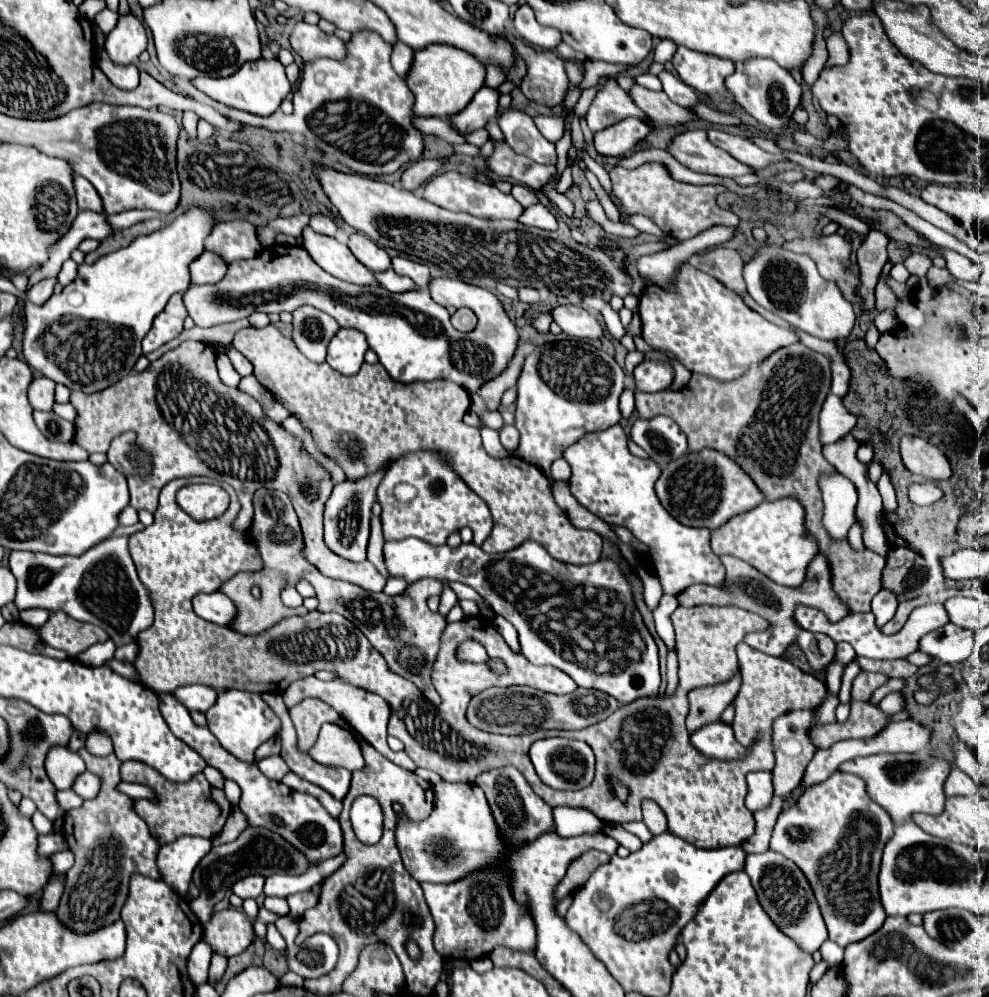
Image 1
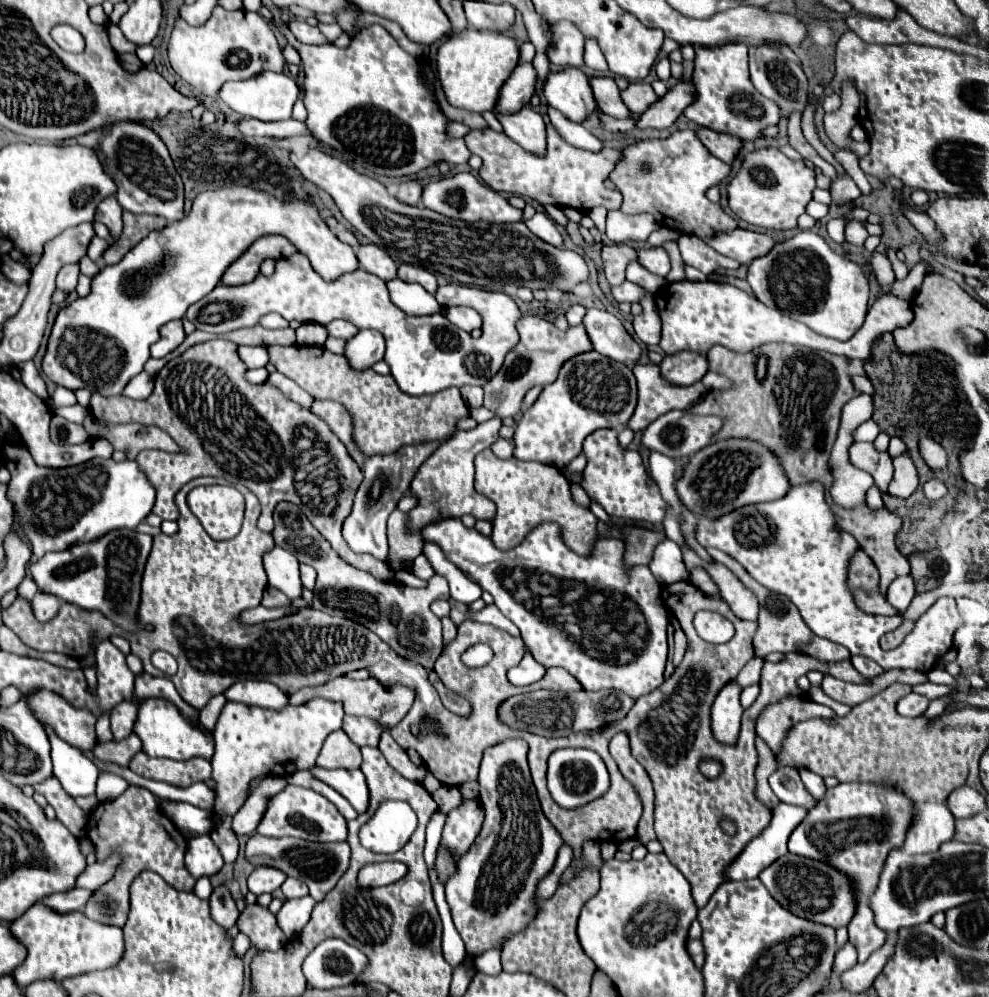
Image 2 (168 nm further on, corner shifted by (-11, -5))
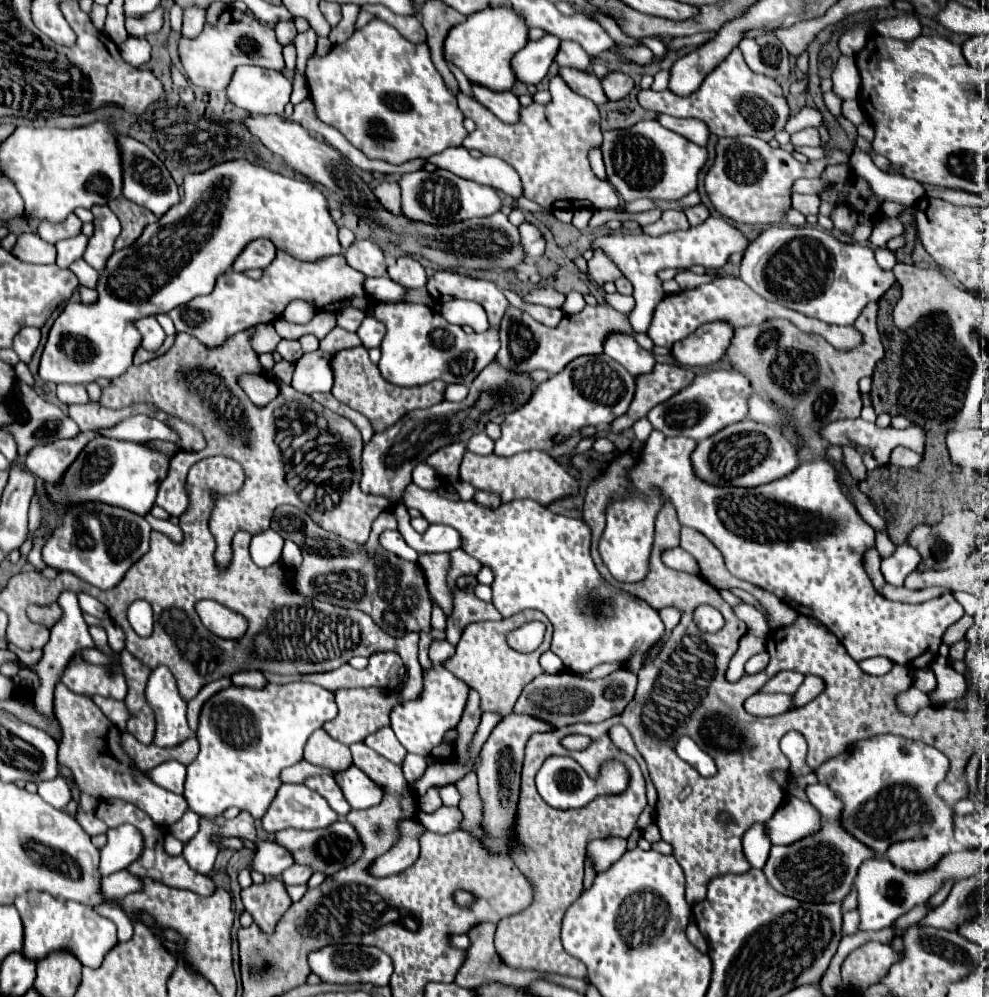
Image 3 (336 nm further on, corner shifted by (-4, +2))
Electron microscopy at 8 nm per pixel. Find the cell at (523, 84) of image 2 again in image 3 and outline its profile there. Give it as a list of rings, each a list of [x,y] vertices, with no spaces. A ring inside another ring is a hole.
[[[544,35],[538,41],[528,41],[528,45],[516,53],[512,67],[516,71],[516,79],[526,85],[538,85],[542,77],[548,73],[556,53],[560,47],[560,39],[556,35]]]

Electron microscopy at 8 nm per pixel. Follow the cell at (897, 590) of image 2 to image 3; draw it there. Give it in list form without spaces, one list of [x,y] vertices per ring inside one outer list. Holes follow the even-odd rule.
[[[900,543],[892,555],[882,559],[882,573],[890,585],[902,585],[906,575],[910,575],[920,561],[920,553],[910,543]]]

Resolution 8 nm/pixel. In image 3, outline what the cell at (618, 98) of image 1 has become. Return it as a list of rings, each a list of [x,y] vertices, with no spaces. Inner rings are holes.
[[[560,69],[558,75],[564,79],[564,83],[576,91],[578,95],[582,97],[588,97],[592,99],[596,105],[608,101],[604,91],[602,91],[602,85],[600,85],[600,79],[592,73],[580,73],[580,71],[574,71],[574,69]]]

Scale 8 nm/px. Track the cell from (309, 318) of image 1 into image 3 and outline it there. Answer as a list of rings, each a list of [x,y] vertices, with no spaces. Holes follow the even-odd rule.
[[[346,307],[346,309],[340,309],[338,311],[338,325],[342,329],[348,329],[348,331],[356,331],[360,327],[360,323],[364,321],[366,313],[362,309],[354,309],[354,307]]]

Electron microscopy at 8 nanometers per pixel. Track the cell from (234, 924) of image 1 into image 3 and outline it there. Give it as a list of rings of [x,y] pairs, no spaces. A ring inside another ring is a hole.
[[[274,877],[260,885],[250,885],[248,889],[242,889],[242,903],[244,909],[252,913],[254,921],[262,929],[266,929],[266,933],[272,933],[276,921],[280,921],[292,901],[286,893],[284,881],[280,877]]]

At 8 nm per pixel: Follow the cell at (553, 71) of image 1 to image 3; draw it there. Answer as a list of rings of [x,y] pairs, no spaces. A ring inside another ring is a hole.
[[[562,77],[550,79],[552,101],[548,105],[532,103],[520,109],[520,123],[500,123],[500,119],[466,93],[458,93],[458,105],[464,117],[474,119],[476,131],[464,139],[466,149],[478,149],[482,155],[494,155],[510,163],[522,181],[522,195],[544,209],[614,209],[618,193],[608,181],[600,181],[588,161],[588,151],[602,145],[598,107],[564,85]]]

